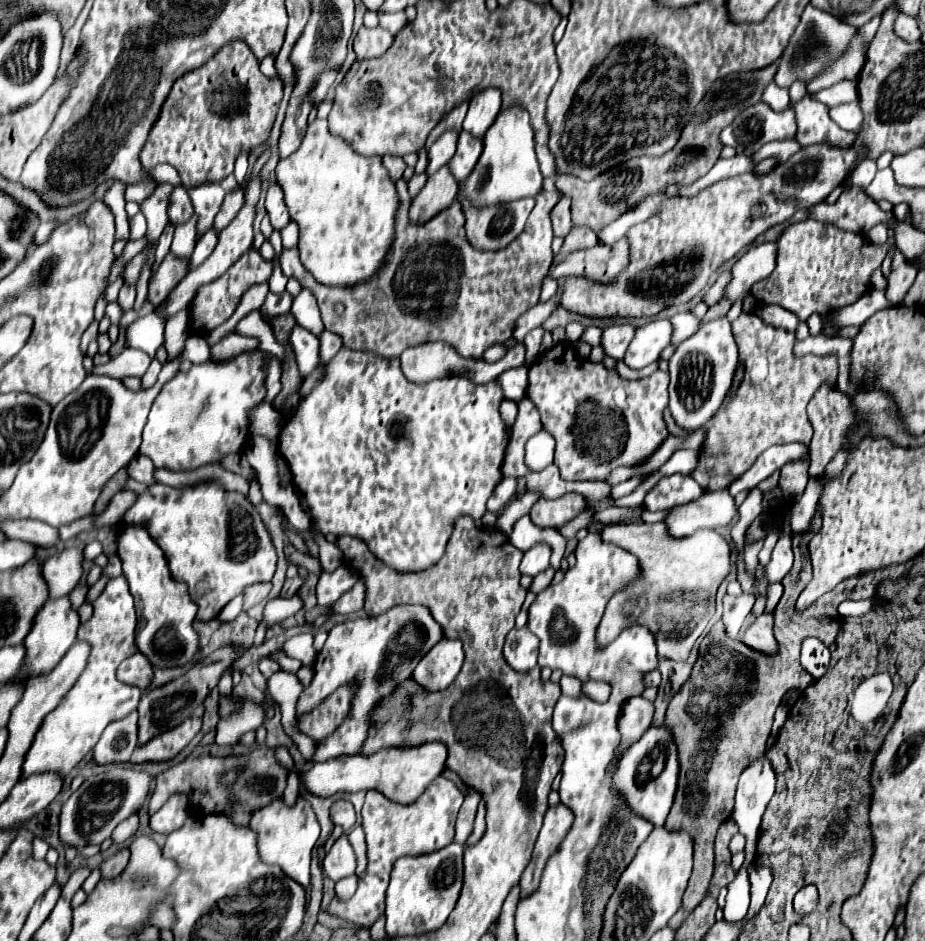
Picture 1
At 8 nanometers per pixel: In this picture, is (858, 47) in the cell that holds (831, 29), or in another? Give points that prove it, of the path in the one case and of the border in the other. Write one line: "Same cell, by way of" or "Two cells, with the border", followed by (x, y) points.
Two cells, with the border (806, 84), (816, 74), (822, 72), (828, 62), (836, 59), (848, 48), (848, 44), (854, 38), (858, 28)

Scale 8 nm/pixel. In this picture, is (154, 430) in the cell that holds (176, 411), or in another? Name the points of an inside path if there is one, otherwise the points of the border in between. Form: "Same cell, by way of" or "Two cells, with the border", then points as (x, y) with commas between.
Same cell, by way of (165, 420)

